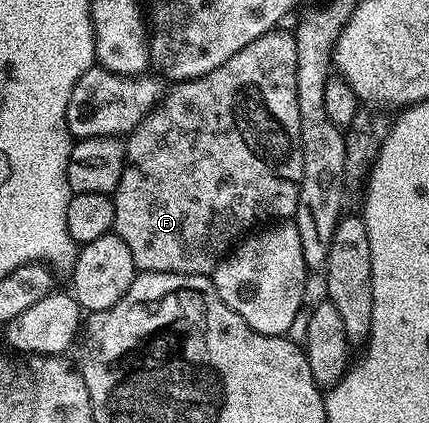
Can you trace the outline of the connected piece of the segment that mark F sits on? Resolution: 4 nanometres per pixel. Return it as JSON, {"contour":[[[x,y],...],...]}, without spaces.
{"contour":[[[280,26],[271,29],[270,32],[261,34],[261,38],[253,38],[253,42],[249,42],[249,46],[245,46],[241,50],[237,50],[237,54],[233,54],[233,58],[229,58],[229,62],[225,62],[221,66],[217,66],[217,70],[213,70],[204,76],[198,76],[195,80],[180,80],[172,83],[171,88],[162,93],[161,99],[156,103],[155,107],[148,112],[147,116],[133,131],[126,137],[127,146],[127,165],[121,174],[121,182],[116,186],[113,193],[115,202],[115,227],[114,235],[120,236],[125,242],[125,246],[129,246],[129,250],[133,254],[133,262],[139,272],[172,272],[173,274],[189,274],[190,276],[211,276],[215,271],[215,267],[219,265],[220,260],[231,251],[233,245],[244,234],[250,233],[260,222],[279,222],[284,218],[294,217],[295,207],[299,201],[299,183],[303,180],[303,152],[299,148],[301,146],[301,114],[297,114],[297,42],[295,41],[294,31],[288,30],[286,27]]]}

